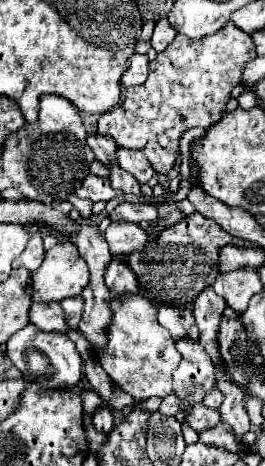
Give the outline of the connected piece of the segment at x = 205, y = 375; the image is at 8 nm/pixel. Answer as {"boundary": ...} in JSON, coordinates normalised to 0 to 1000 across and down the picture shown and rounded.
{"boundary":[[[713,719],[668,727],[660,745],[691,775],[653,796],[653,839],[683,856],[683,882],[698,882],[728,865],[758,865],[774,843],[811,826],[811,788],[758,736],[721,732]]]}

